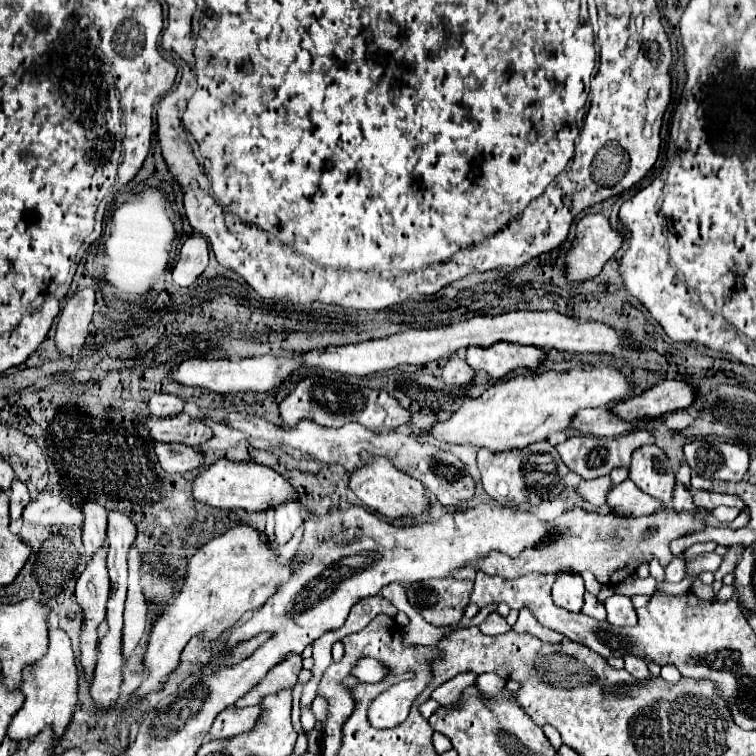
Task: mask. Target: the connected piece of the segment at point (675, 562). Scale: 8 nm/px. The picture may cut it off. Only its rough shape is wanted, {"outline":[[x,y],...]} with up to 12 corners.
{"outline":[[674,557],[664,567],[666,581],[678,583],[686,573],[682,557]]}

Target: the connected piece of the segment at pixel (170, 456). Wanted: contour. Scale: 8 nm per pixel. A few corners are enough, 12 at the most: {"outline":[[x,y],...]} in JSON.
{"outline":[[156,443],[160,467],[186,473],[204,463],[200,451],[182,443]]}

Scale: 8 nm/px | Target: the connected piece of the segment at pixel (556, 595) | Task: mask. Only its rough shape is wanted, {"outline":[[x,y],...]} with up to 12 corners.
{"outline":[[556,573],[552,599],[558,607],[580,611],[584,581],[576,573]]}

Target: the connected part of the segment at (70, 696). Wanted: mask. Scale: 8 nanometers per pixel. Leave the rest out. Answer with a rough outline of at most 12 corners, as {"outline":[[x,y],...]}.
{"outline":[[48,627],[48,653],[24,667],[8,737],[46,725],[62,737],[78,701],[72,643]]}

